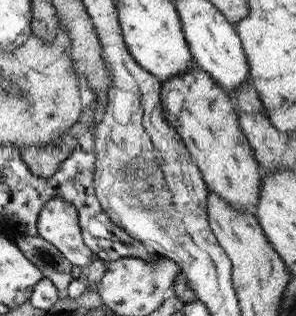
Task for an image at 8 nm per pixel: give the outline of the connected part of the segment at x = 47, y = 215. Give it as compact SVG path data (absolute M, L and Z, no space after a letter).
M62 197L50 199L39 214L37 231L74 266L86 270L91 264L93 253L83 242L79 214L70 201Z

